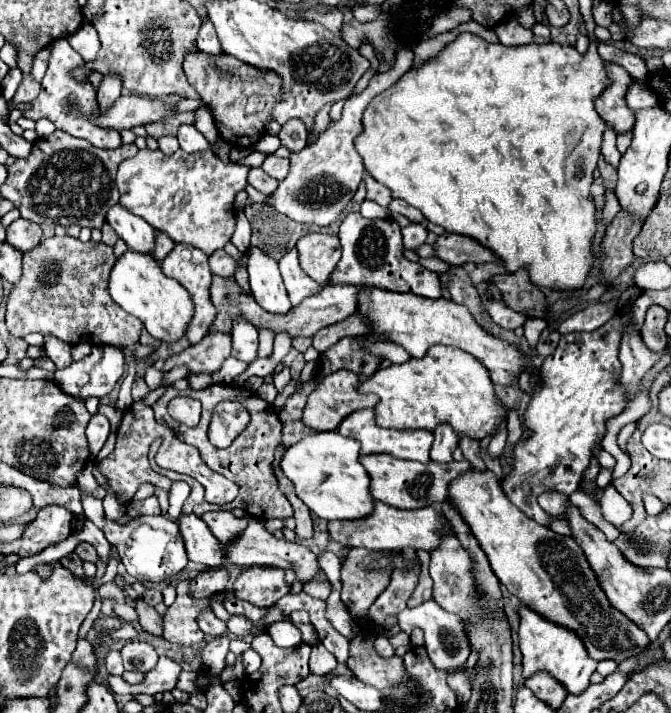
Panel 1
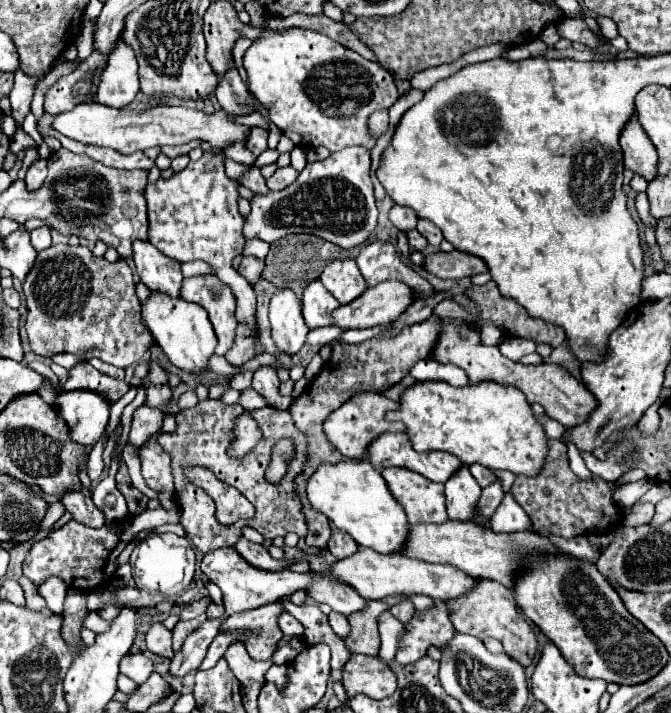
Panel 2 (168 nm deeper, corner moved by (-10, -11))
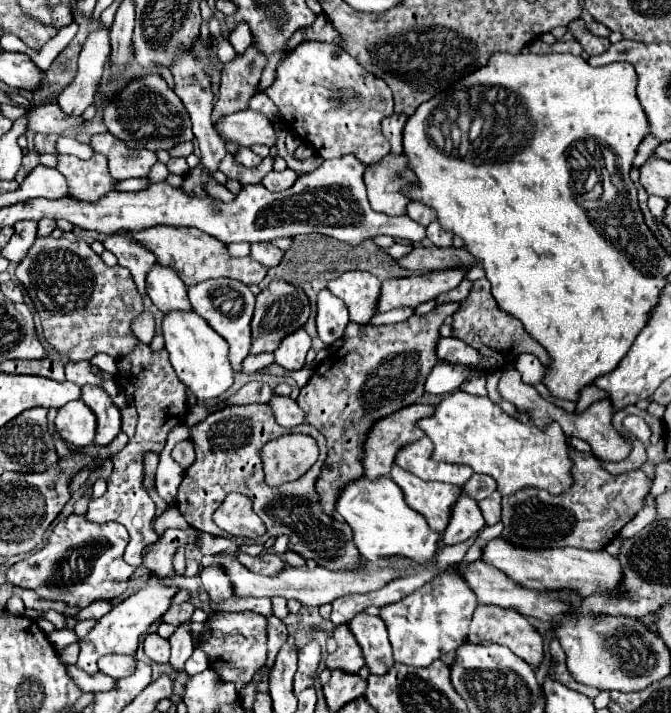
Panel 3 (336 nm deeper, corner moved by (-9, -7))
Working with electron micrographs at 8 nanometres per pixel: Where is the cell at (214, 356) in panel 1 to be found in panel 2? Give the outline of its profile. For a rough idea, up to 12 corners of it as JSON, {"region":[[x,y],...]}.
{"region":[[238,325],[234,347],[226,359],[244,365],[254,355],[252,329]]}

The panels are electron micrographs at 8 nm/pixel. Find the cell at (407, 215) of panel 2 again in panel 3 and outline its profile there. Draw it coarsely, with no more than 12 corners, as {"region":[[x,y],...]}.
{"region":[[417,201],[407,205],[407,215],[425,227],[435,221],[427,205]]}

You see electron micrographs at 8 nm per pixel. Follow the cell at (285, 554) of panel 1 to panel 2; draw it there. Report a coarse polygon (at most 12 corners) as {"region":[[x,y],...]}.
{"region":[[322,571],[308,593],[332,611],[352,615],[366,601],[352,587]]}

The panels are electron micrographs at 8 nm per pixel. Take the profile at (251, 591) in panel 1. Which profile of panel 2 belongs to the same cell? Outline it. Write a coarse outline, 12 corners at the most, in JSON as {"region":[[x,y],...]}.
{"region":[[282,601],[236,613],[220,633],[248,631],[252,659],[272,657],[284,635],[278,627]]}

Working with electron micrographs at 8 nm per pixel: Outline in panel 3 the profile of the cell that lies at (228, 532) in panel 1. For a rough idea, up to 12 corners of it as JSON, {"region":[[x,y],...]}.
{"region":[[239,553],[247,569],[261,575],[277,575],[285,561],[277,553]]}

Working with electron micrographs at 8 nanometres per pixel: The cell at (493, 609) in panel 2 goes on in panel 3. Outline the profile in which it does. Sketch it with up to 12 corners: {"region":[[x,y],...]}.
{"region":[[479,605],[471,643],[509,647],[529,665],[543,661],[543,639],[515,609]]}

